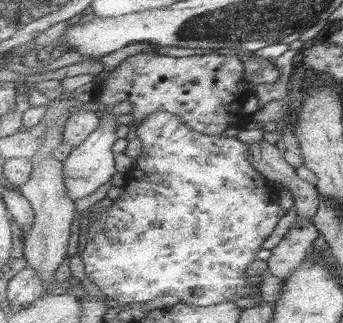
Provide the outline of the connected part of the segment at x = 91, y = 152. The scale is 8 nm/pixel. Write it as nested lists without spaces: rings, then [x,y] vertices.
[[[112,116],[100,121],[99,127],[88,137],[88,140],[82,141],[76,149],[73,149],[70,156],[64,164],[64,180],[68,187],[68,195],[72,199],[86,198],[106,182],[110,182],[116,174],[116,156],[114,156],[114,144],[118,140],[118,128],[120,122]]]

